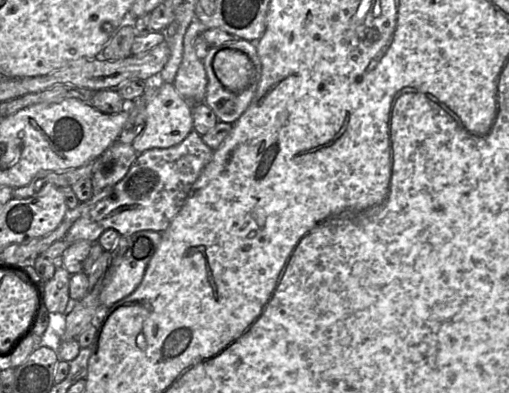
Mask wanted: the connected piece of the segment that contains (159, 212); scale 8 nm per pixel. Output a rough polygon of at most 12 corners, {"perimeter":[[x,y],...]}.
{"perimeter":[[194,130],[140,153],[63,239],[164,232],[213,151]]}

